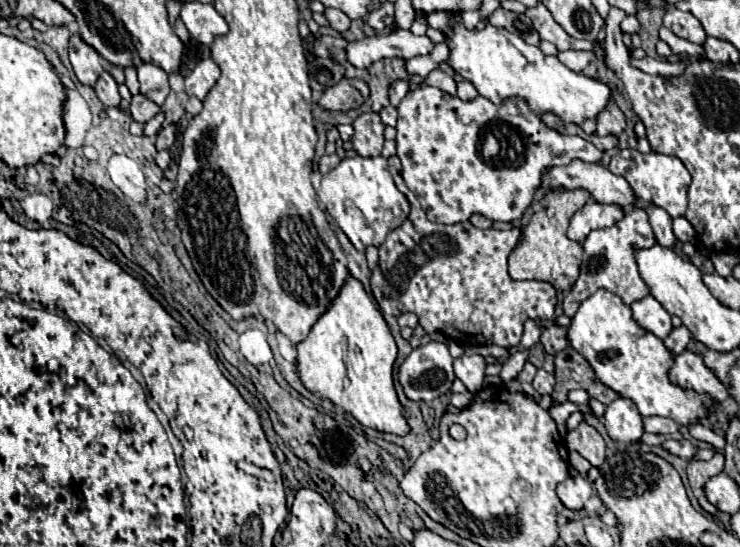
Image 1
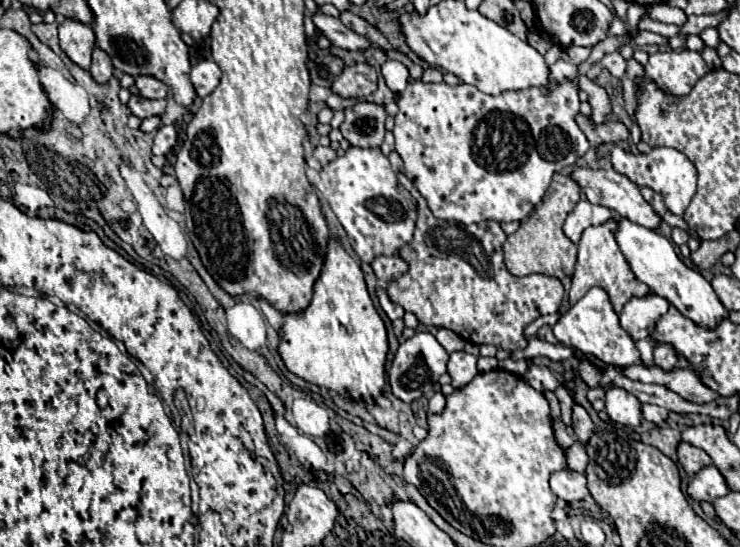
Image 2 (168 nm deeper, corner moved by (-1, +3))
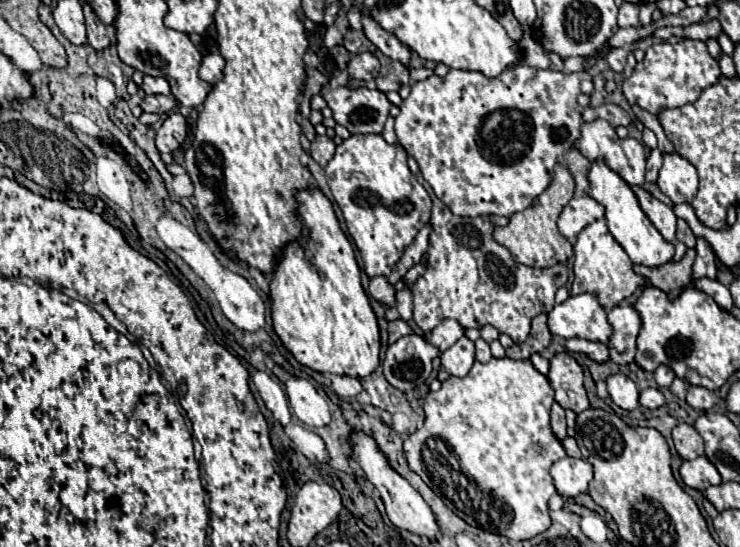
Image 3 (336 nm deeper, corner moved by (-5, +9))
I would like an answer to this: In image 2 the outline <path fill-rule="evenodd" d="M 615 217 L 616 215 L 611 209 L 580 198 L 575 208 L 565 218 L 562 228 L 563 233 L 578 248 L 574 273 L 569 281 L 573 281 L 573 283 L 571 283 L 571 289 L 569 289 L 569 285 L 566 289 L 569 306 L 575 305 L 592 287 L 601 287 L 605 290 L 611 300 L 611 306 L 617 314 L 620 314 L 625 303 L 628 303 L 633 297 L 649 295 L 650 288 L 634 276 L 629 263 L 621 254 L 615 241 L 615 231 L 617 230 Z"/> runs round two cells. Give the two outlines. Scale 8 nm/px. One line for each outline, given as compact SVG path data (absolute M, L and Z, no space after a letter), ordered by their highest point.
M580 198L575 208L569 212L569 215L565 218L565 222L563 222L563 233L565 233L565 236L567 236L571 242L579 244L579 240L585 229L602 225L602 223L615 219L615 217L616 215L611 209Z
M611 219L602 223L602 225L588 227L583 231L579 244L576 244L578 248L577 261L575 262L574 273L569 281L573 281L573 283L571 283L571 289L569 289L569 285L566 289L569 306L575 305L592 287L601 287L605 290L611 300L611 306L617 314L620 314L625 303L628 303L633 297L649 295L650 288L637 280L629 267L629 263L621 254L615 241L616 230L617 220Z

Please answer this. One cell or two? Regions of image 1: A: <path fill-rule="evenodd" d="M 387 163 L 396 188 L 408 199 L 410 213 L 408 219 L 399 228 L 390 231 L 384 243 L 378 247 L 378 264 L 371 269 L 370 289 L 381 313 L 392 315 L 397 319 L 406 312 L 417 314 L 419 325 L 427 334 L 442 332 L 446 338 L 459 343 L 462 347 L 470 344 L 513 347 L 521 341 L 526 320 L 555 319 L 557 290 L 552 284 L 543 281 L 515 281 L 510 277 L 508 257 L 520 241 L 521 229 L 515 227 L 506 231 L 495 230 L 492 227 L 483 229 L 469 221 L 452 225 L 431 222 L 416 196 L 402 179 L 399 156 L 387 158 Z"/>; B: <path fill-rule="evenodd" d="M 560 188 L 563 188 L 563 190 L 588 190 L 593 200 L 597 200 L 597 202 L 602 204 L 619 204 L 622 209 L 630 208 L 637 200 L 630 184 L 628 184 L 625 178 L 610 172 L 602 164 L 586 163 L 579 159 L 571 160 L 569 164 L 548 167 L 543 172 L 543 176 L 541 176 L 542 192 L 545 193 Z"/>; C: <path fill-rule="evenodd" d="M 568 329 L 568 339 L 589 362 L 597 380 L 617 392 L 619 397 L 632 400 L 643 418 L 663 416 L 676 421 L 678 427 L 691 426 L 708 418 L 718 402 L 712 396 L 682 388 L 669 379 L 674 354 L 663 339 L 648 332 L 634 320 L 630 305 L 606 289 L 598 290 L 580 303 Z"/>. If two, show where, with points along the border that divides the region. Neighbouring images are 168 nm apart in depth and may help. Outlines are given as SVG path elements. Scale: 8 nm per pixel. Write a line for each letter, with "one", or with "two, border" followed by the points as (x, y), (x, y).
A: one
B: one
C: one

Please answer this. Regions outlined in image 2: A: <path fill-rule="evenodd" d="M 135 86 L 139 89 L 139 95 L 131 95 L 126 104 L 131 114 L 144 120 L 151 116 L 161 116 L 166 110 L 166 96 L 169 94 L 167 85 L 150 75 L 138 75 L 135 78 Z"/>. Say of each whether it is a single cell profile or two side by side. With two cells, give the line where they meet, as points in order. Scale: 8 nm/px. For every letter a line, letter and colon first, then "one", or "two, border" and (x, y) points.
A: two, border (140, 94), (147, 98), (165, 99)

